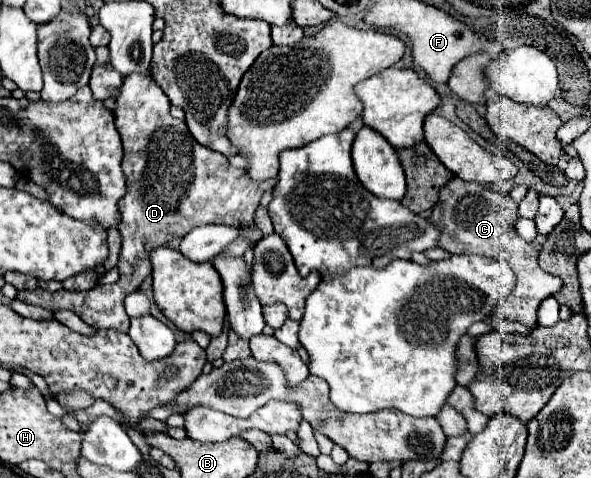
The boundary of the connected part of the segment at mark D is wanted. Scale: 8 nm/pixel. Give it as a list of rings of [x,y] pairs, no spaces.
[[[151,73],[149,75],[129,75],[123,81],[121,87],[121,95],[117,97],[117,109],[115,109],[115,125],[117,131],[123,139],[123,151],[125,151],[125,159],[123,159],[123,171],[127,175],[127,195],[121,199],[121,223],[119,223],[119,233],[121,233],[121,251],[119,251],[119,263],[117,263],[117,271],[119,271],[119,279],[113,285],[97,285],[89,291],[65,291],[59,289],[55,293],[45,291],[41,287],[37,287],[35,291],[19,291],[17,297],[25,303],[33,303],[33,305],[41,305],[45,309],[71,309],[75,311],[87,325],[95,327],[95,329],[125,329],[125,319],[129,319],[129,315],[125,313],[123,307],[123,299],[139,289],[141,281],[151,273],[151,261],[149,261],[149,253],[161,245],[167,245],[167,241],[185,235],[187,231],[191,231],[197,225],[209,225],[209,223],[217,223],[217,225],[227,225],[227,227],[235,227],[235,229],[245,229],[245,227],[253,227],[253,215],[255,209],[259,207],[261,195],[265,189],[273,189],[277,179],[267,179],[267,181],[253,181],[249,179],[249,175],[241,169],[235,169],[229,165],[227,157],[223,157],[217,151],[211,151],[207,147],[201,147],[189,133],[185,121],[171,117],[169,113],[169,99],[167,95],[161,91],[161,87],[155,85]]]

